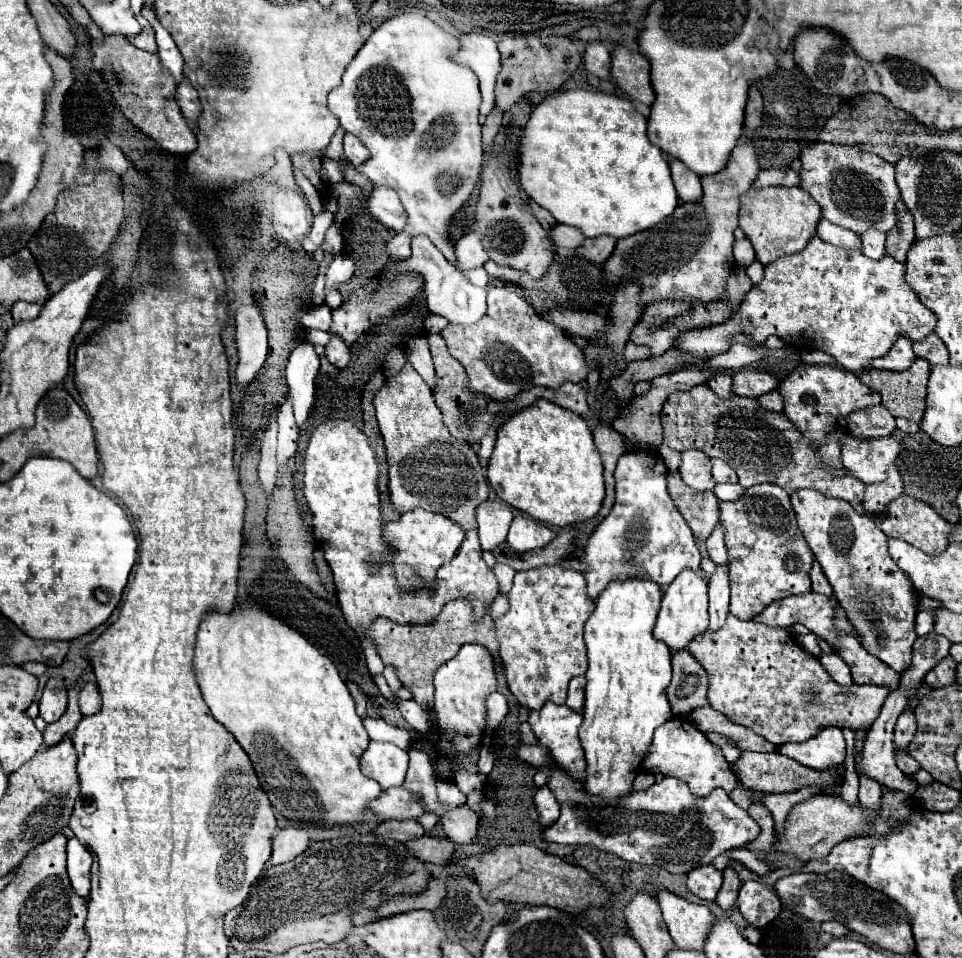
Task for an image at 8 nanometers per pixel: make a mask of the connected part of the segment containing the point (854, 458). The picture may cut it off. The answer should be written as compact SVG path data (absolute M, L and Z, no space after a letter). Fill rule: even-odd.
M846 436L842 440L842 462L854 478L864 484L874 484L886 478L888 466L894 464L898 450L898 442L888 436L872 440L856 440L854 436Z

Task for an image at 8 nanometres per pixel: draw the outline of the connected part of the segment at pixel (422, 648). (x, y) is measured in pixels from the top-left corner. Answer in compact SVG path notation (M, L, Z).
M454 600L448 602L440 616L438 622L434 624L426 624L426 626L394 626L394 622L388 622L386 618L378 618L378 622L370 624L370 628L366 630L358 630L356 634L360 638L364 636L372 636L376 640L378 646L378 654L382 658L384 664L390 664L396 668L398 678L402 680L404 688L408 688L414 694L414 700L424 708L430 706L434 702L434 686L432 686L432 676L436 672L436 668L454 658L458 654L458 650L462 648L462 644L466 642L478 642L488 646L488 650L498 656L498 640L496 640L496 632L494 632L494 624L490 620L490 608L486 610L484 618L480 622L470 622L472 620L472 606L466 600Z

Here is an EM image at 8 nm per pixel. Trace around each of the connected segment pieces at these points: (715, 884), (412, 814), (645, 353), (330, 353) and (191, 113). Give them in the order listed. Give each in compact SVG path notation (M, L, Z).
M714 866L694 868L686 874L686 888L702 900L714 902L720 886L722 886L722 872L718 872Z
M390 788L368 804L368 810L382 820L412 820L424 814L422 802L418 802L408 790Z
M628 342L624 358L626 358L626 364L632 360L646 360L646 358L650 358L650 350L646 350L644 346L634 346L632 342Z
M332 334L328 346L326 346L326 358L336 364L336 368L346 368L348 362L350 362L350 350L348 346L344 344L344 340L336 334Z
M182 78L178 82L178 86L176 86L176 94L174 96L176 96L176 102L178 102L184 118L194 124L198 120L198 114L200 114L198 92L192 88L192 84L186 78Z

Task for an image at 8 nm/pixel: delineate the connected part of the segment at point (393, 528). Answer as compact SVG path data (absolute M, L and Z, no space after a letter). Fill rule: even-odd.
M416 508L402 514L396 522L388 522L382 530L382 536L388 546L398 552L394 556L396 586L404 592L418 592L430 588L436 578L436 570L454 558L464 540L464 530L442 514Z

